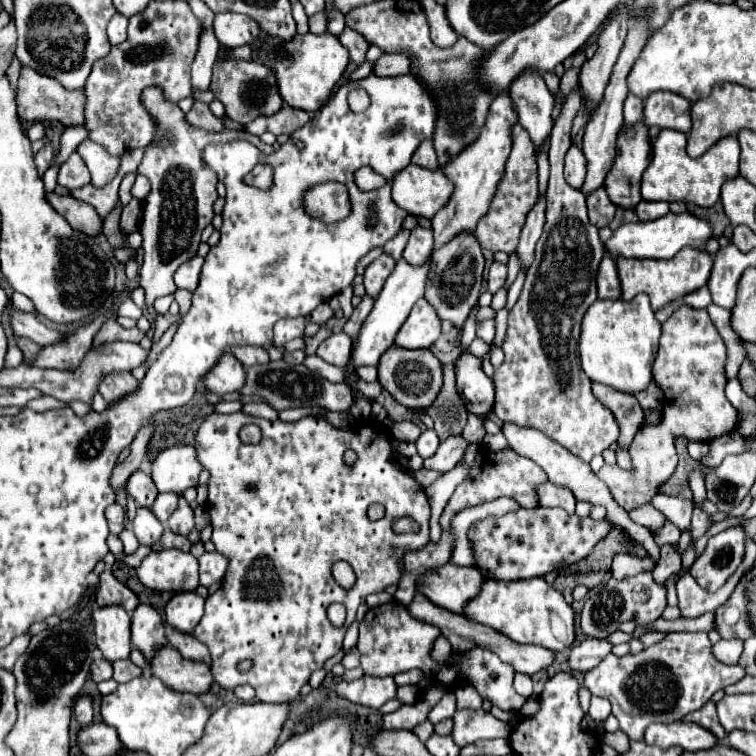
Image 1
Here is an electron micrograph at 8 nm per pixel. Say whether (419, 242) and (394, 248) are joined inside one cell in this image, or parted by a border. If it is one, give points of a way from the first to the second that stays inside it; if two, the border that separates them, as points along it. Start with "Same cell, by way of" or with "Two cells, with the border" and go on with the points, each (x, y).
Two cells, with the border (403, 258), (403, 252), (406, 248), (407, 242), (409, 241), (410, 232)

